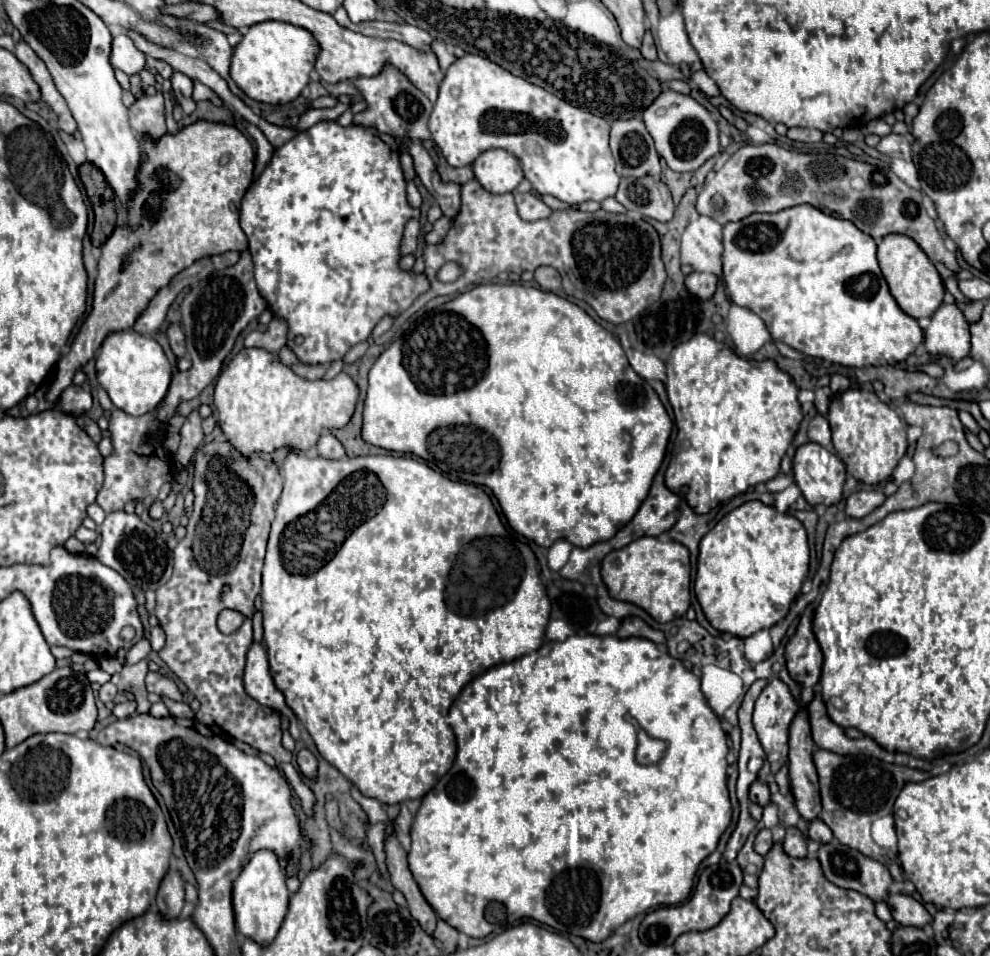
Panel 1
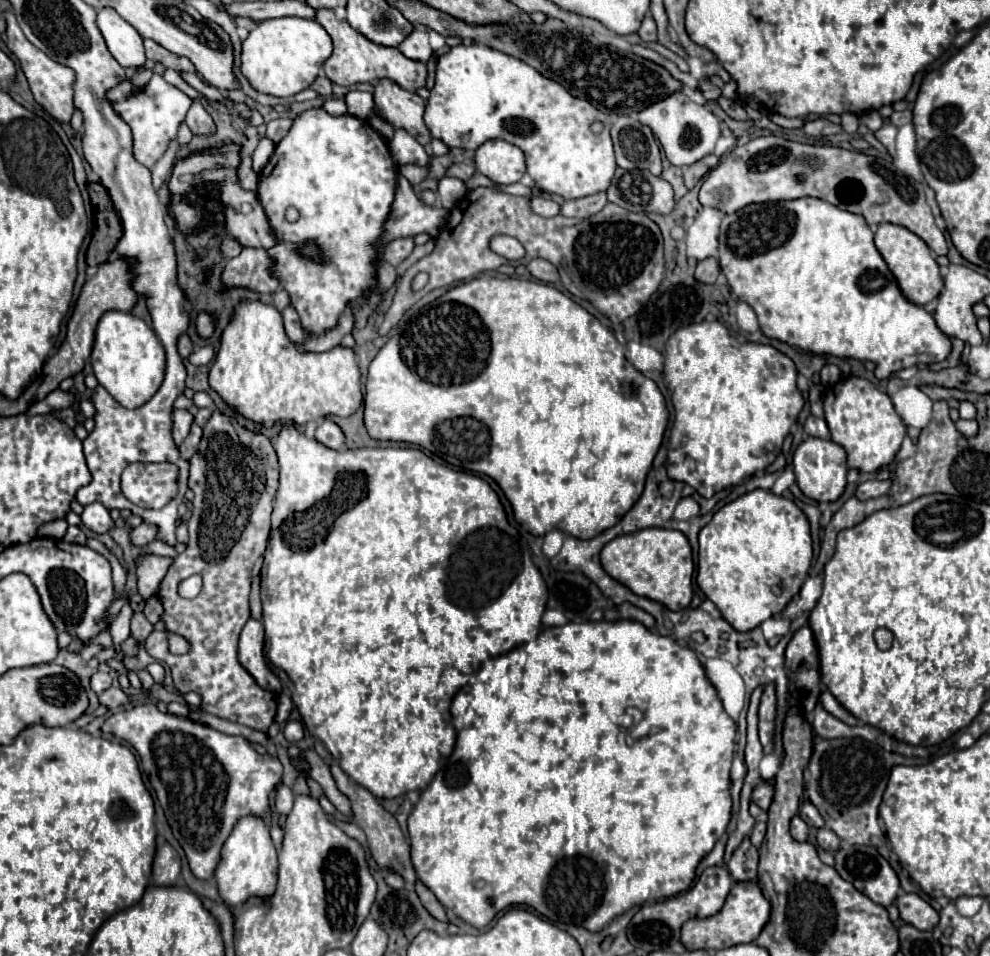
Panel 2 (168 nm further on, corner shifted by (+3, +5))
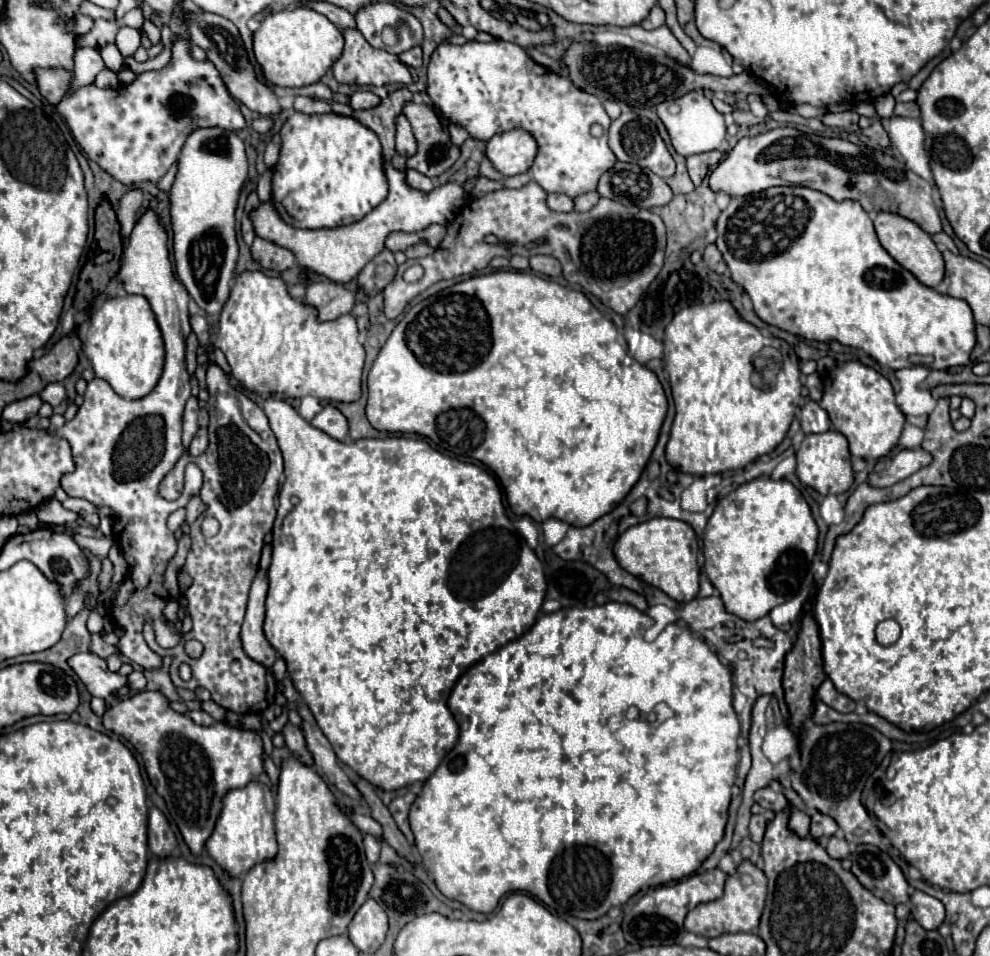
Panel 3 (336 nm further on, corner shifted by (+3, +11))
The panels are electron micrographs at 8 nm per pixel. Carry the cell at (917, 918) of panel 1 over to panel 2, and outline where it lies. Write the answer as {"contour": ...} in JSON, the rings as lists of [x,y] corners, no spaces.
{"contour":[[[900,894],[896,898],[900,918],[918,930],[932,930],[938,924],[938,912],[918,894]]]}

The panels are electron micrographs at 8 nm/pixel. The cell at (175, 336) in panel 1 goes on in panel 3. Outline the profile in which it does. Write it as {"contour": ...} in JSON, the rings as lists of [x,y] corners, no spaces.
{"contour":[[[192,332],[188,338],[186,338],[186,367],[190,372],[190,376],[195,373],[196,370],[196,352],[198,352],[198,336]]]}

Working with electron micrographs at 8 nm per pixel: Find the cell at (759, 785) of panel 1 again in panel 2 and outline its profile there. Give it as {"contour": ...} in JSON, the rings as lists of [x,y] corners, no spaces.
{"contour":[[[768,782],[756,786],[754,792],[752,792],[752,800],[754,800],[762,810],[768,810],[768,808],[770,808],[772,798],[774,798],[774,788],[772,788],[772,784],[768,784]]]}

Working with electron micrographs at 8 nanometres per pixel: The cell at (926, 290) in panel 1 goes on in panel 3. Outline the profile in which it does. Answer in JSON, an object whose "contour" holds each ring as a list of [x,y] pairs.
{"contour":[[[880,212],[874,218],[874,228],[878,234],[880,244],[884,246],[884,250],[900,264],[904,266],[908,272],[912,272],[920,284],[928,286],[928,288],[936,288],[942,278],[944,278],[944,260],[942,254],[938,252],[936,244],[932,242],[932,238],[912,220],[906,220],[898,214],[890,214],[890,212]]]}

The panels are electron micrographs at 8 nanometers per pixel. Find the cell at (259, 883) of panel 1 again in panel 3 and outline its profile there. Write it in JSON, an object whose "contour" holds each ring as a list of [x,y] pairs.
{"contour":[[[250,782],[246,788],[230,790],[224,796],[222,814],[218,818],[214,834],[206,842],[206,848],[230,878],[240,878],[256,864],[276,858],[278,846],[274,840],[274,808],[276,804],[270,788],[260,782]]]}

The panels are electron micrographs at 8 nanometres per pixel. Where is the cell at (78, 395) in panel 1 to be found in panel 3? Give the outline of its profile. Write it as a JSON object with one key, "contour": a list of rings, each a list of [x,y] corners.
{"contour":[[[30,396],[30,398],[18,400],[18,402],[14,402],[14,404],[8,404],[8,406],[4,408],[4,414],[2,414],[2,416],[4,416],[6,420],[10,420],[10,422],[24,422],[24,420],[36,416],[42,404],[44,404],[44,402],[42,402],[40,396]]]}

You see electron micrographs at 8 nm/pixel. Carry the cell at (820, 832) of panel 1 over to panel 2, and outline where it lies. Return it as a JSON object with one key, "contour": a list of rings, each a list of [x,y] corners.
{"contour":[[[820,828],[818,834],[816,834],[816,838],[818,838],[818,846],[822,850],[832,850],[834,852],[840,846],[840,838],[832,830],[828,830],[828,828]]]}

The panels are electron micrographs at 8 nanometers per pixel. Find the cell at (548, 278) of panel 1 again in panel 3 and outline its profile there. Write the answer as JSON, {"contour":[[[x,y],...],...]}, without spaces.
{"contour":[[[534,254],[534,256],[530,256],[530,268],[534,272],[540,272],[540,274],[550,276],[550,278],[558,278],[562,274],[562,266],[554,256]]]}

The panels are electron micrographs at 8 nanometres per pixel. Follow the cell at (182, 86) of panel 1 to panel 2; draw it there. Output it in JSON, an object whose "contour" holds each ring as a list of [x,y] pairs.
{"contour":[[[194,102],[192,108],[188,110],[186,124],[192,130],[192,134],[196,134],[196,136],[210,136],[216,132],[216,124],[214,124],[212,116],[204,110],[204,106],[200,102]]]}

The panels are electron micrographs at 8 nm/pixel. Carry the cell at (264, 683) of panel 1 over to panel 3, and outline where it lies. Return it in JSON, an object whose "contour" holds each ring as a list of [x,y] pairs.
{"contour":[[[258,572],[256,580],[252,582],[252,588],[250,588],[250,600],[248,600],[248,610],[246,610],[246,618],[244,618],[244,624],[242,624],[240,640],[242,640],[244,652],[252,660],[270,668],[276,662],[276,652],[262,632],[266,592],[268,592],[266,576],[264,576],[264,572]]]}

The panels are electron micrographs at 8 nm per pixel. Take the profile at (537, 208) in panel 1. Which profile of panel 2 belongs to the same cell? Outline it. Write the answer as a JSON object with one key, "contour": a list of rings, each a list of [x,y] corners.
{"contour":[[[536,196],[532,198],[532,210],[540,216],[556,216],[560,212],[560,204],[556,204],[554,200],[548,200],[548,198],[542,198],[542,196]]]}

